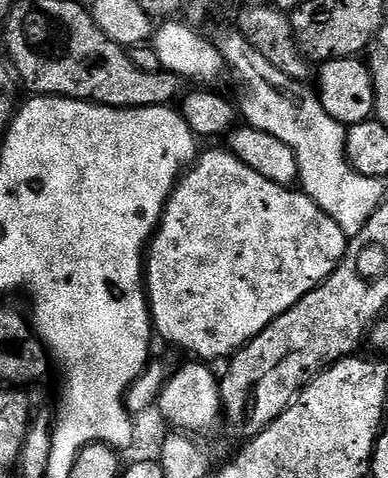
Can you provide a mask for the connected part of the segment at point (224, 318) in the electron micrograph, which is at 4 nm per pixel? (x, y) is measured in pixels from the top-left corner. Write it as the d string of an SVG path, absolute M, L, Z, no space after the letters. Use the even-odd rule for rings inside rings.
M224 148L213 149L210 153L202 152L197 160L181 174L173 194L165 205L165 214L161 223L153 234L152 241L147 246L147 264L143 269L145 291L149 298L149 315L153 318L153 327L158 338L170 341L189 353L194 353L194 358L205 363L214 363L220 357L232 358L252 337L257 337L271 322L287 312L299 299L303 299L313 289L318 289L325 280L335 272L338 265L345 260L345 253L349 250L350 238L345 236L343 227L331 219L315 202L305 193L293 187L276 185L271 179L263 179L259 171L247 167L233 153Z

